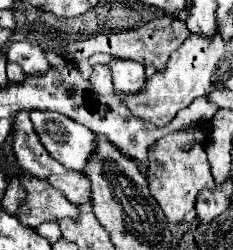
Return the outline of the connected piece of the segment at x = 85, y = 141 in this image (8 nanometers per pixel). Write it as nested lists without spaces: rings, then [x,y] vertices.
[[[31,112],[29,116],[31,116],[31,122],[33,122],[43,146],[47,148],[47,152],[57,162],[61,162],[67,170],[75,170],[75,172],[83,174],[89,158],[95,154],[97,136],[89,128],[75,124],[75,120],[67,120],[67,116],[59,116],[59,114],[51,114],[51,112]]]

